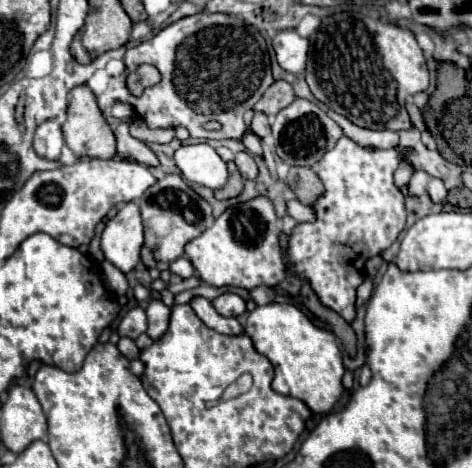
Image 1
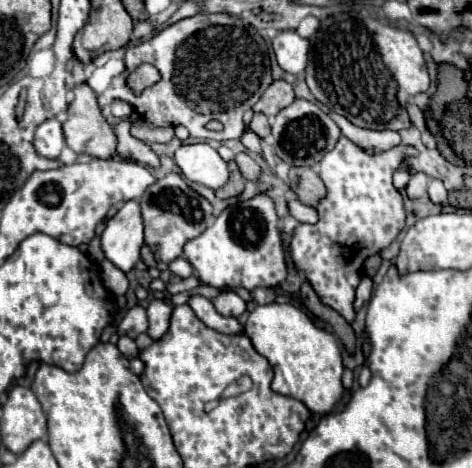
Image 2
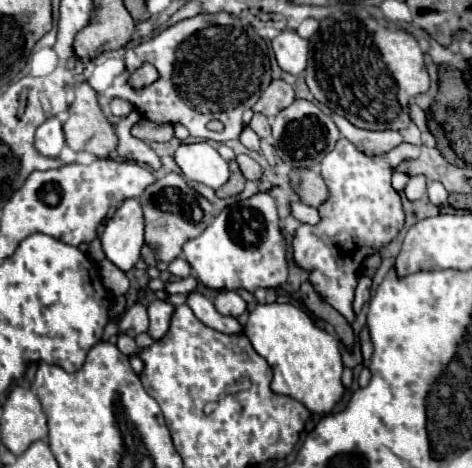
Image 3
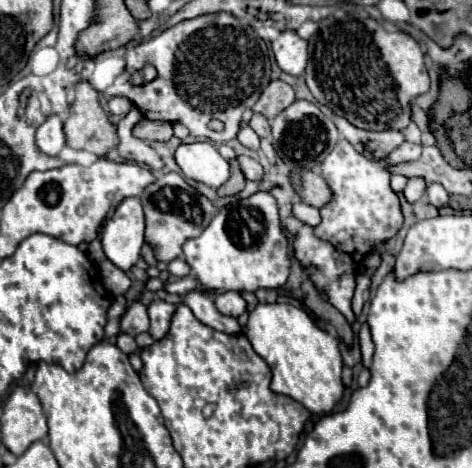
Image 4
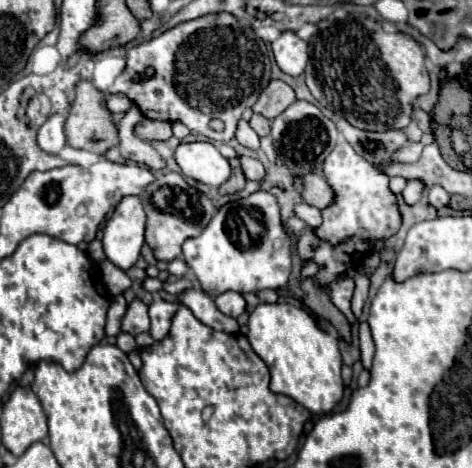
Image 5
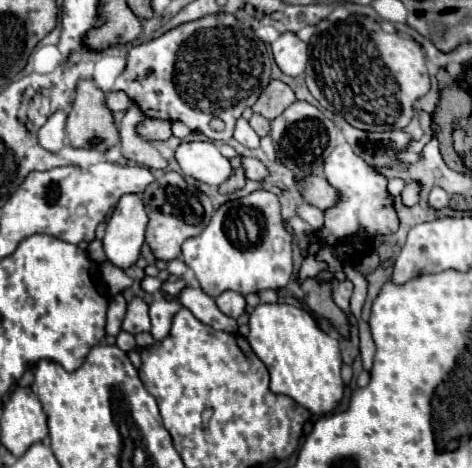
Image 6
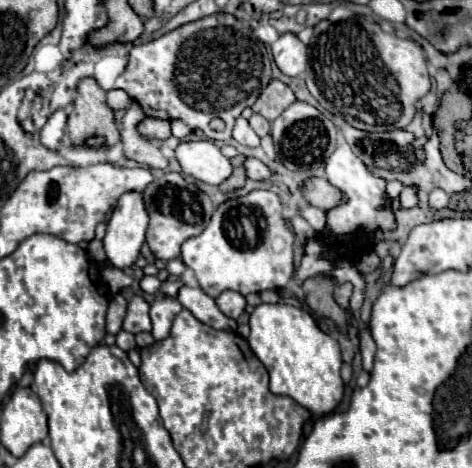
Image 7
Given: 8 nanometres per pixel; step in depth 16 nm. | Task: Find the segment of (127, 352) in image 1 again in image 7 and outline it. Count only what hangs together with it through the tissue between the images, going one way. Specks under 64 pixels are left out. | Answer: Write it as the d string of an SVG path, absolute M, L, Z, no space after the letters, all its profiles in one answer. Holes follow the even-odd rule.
M118 332L118 336L116 336L116 346L118 348L122 348L124 352L128 352L128 350L132 350L132 348L136 348L136 342L134 342L134 334L130 334L130 332Z

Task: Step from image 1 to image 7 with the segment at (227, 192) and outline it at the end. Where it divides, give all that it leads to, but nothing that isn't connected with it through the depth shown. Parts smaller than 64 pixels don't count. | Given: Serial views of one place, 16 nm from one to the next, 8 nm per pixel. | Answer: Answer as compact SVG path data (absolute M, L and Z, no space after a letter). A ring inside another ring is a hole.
M238 154L238 156L236 156L236 158L232 158L230 162L232 162L234 172L232 172L232 176L230 176L224 184L220 184L220 190L222 190L222 192L238 190L238 188L242 188L242 186L244 186L244 182L246 182L246 172L244 172L244 166L242 166L244 156L240 156L240 154Z

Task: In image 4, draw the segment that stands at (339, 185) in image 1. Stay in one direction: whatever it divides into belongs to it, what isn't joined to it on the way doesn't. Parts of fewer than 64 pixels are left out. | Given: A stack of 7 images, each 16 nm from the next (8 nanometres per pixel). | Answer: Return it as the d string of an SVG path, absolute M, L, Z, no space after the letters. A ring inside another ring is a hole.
M340 140L336 144L336 148L322 160L320 164L320 172L332 192L328 204L324 204L320 208L320 216L322 222L312 228L312 226L302 226L294 238L294 256L300 262L302 268L314 268L314 272L310 274L310 280L314 282L316 290L320 290L322 294L326 294L328 302L346 316L346 320L352 324L354 322L354 312L352 312L352 296L354 296L354 288L356 288L356 270L360 266L360 262L372 254L378 246L386 244L390 238L394 238L398 234L398 230L404 224L404 214L400 208L400 198L398 194L390 188L390 166L396 166L400 162L406 160L416 160L420 156L420 146L418 144L410 144L404 142L400 148L396 148L394 152L390 152L384 160L372 160L366 158L364 154L356 152L354 146L348 140Z

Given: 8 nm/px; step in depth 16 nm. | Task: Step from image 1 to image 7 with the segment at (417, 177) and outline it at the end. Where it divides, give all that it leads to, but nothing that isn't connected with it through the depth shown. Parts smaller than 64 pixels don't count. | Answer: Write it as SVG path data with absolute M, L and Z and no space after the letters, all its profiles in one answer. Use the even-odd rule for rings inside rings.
M406 186L400 194L400 200L402 200L402 206L404 208L412 208L418 204L418 188L416 186Z

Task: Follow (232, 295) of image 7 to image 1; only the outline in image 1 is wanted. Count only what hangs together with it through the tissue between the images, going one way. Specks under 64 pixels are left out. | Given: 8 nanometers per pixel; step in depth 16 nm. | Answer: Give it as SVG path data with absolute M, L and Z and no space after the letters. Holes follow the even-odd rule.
M222 294L212 300L212 306L222 316L240 316L246 310L246 302L238 294Z

